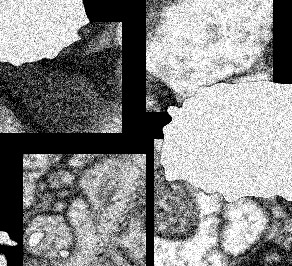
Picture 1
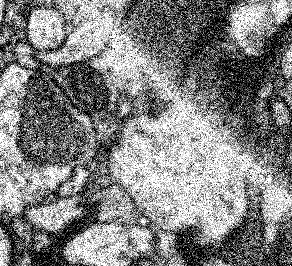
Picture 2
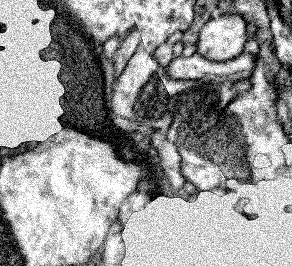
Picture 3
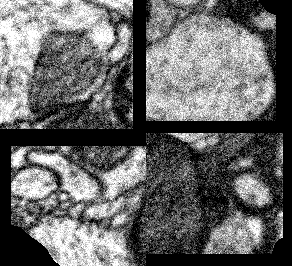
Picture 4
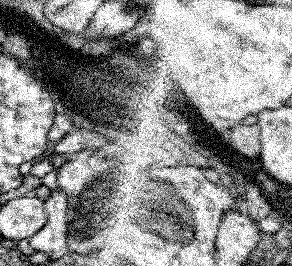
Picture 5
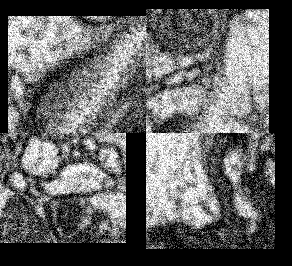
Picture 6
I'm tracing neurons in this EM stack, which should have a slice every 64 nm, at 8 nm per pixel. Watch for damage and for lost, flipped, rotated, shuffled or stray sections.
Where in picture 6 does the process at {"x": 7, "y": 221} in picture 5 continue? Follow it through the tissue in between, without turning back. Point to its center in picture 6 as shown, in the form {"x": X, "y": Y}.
{"x": 41, "y": 162}

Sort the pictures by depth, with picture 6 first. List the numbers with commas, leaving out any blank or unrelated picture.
6, 2, 4, 3, 1, 5

